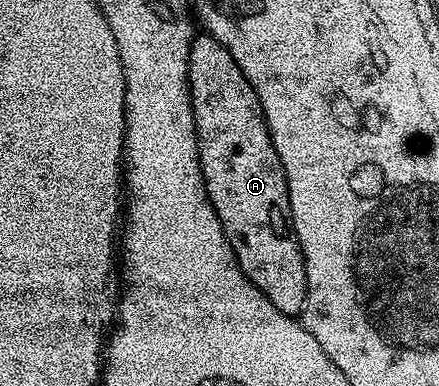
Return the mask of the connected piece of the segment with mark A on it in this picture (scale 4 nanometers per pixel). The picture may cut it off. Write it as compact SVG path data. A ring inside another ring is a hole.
M208 34L194 36L188 57L188 77L204 185L220 217L220 225L236 253L240 269L250 278L252 285L256 285L256 289L260 289L260 293L264 293L264 297L280 309L280 313L301 316L308 293L306 266L294 223L290 219L286 170L274 148L260 101L244 73L240 73L240 65L232 61L232 53Z

